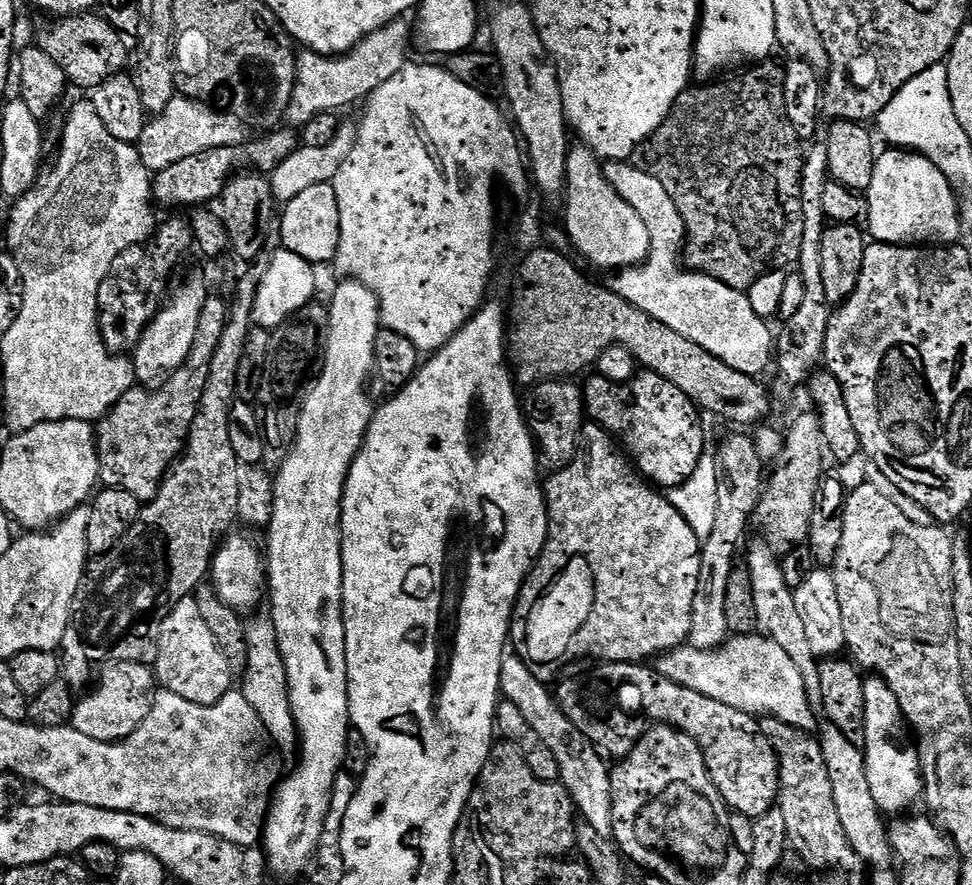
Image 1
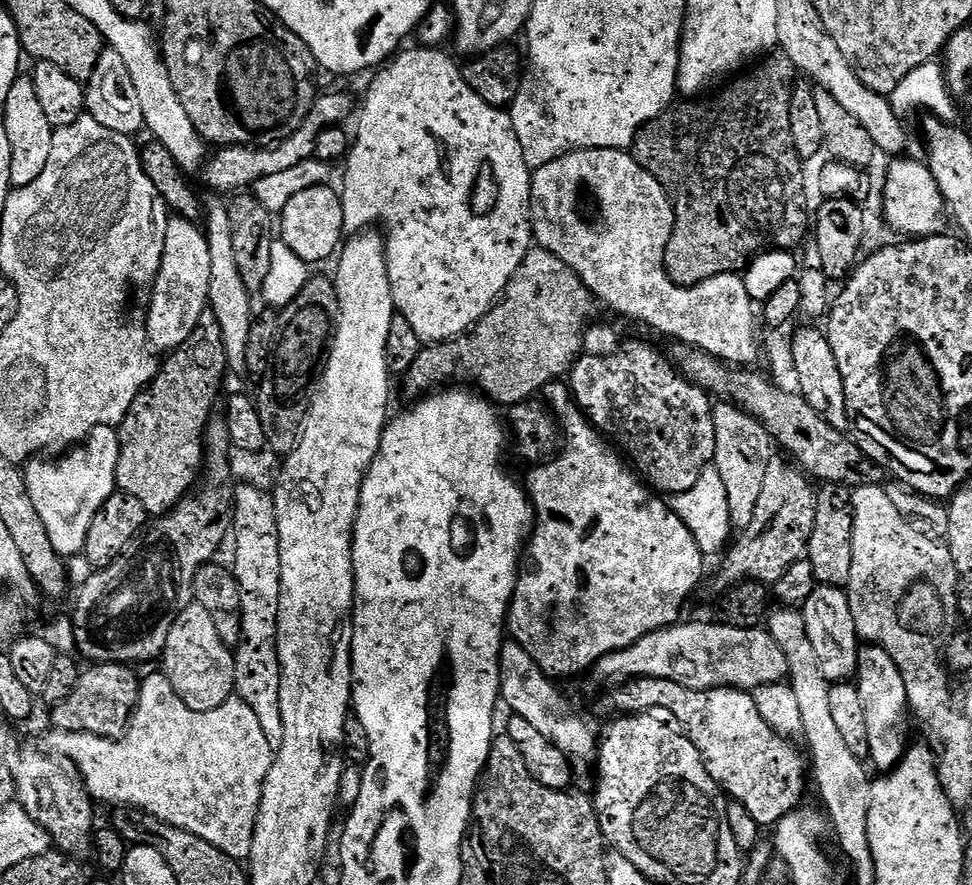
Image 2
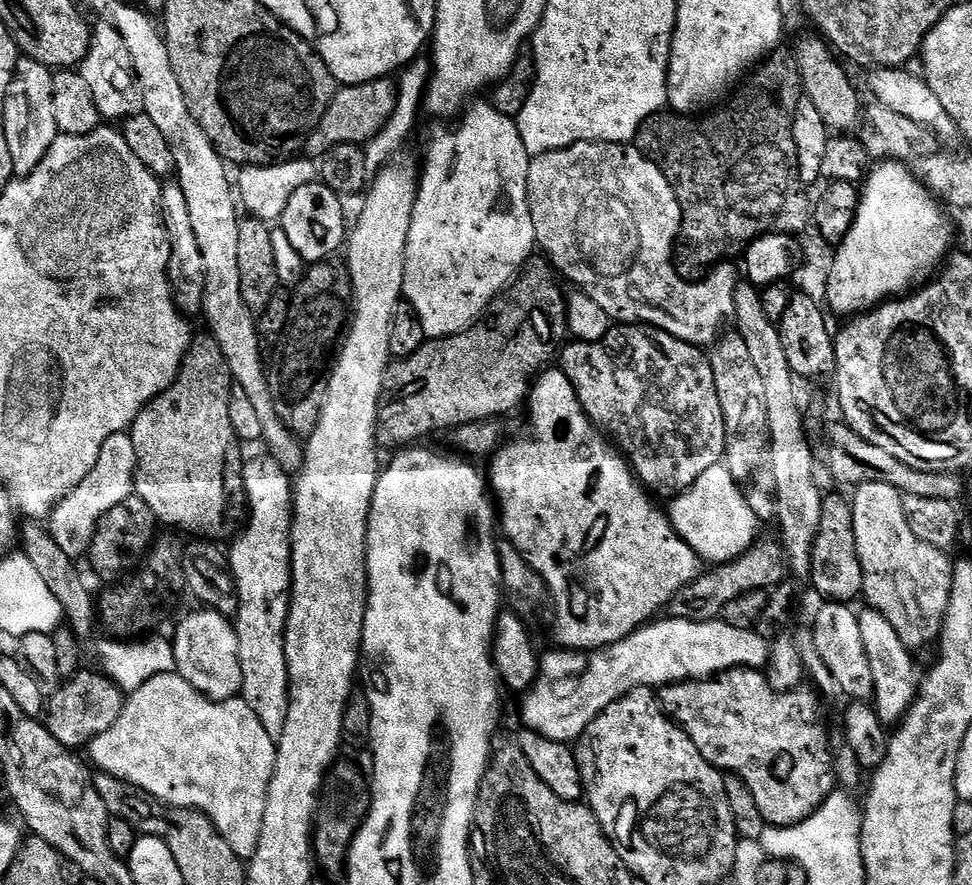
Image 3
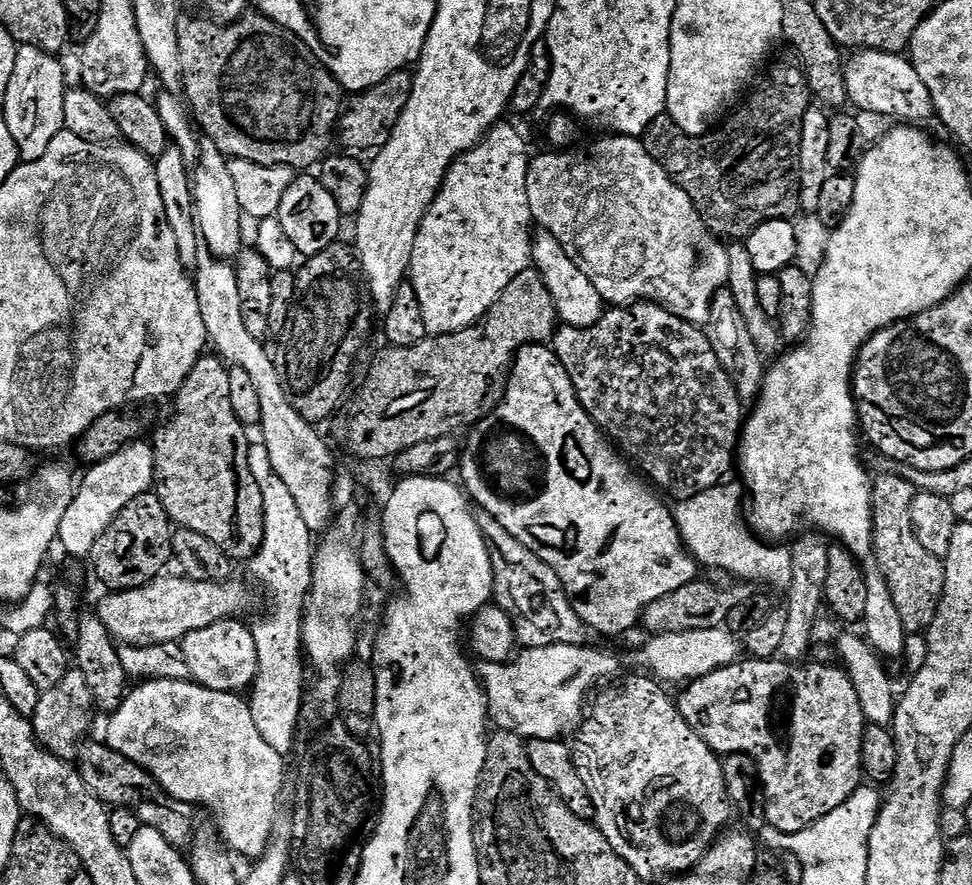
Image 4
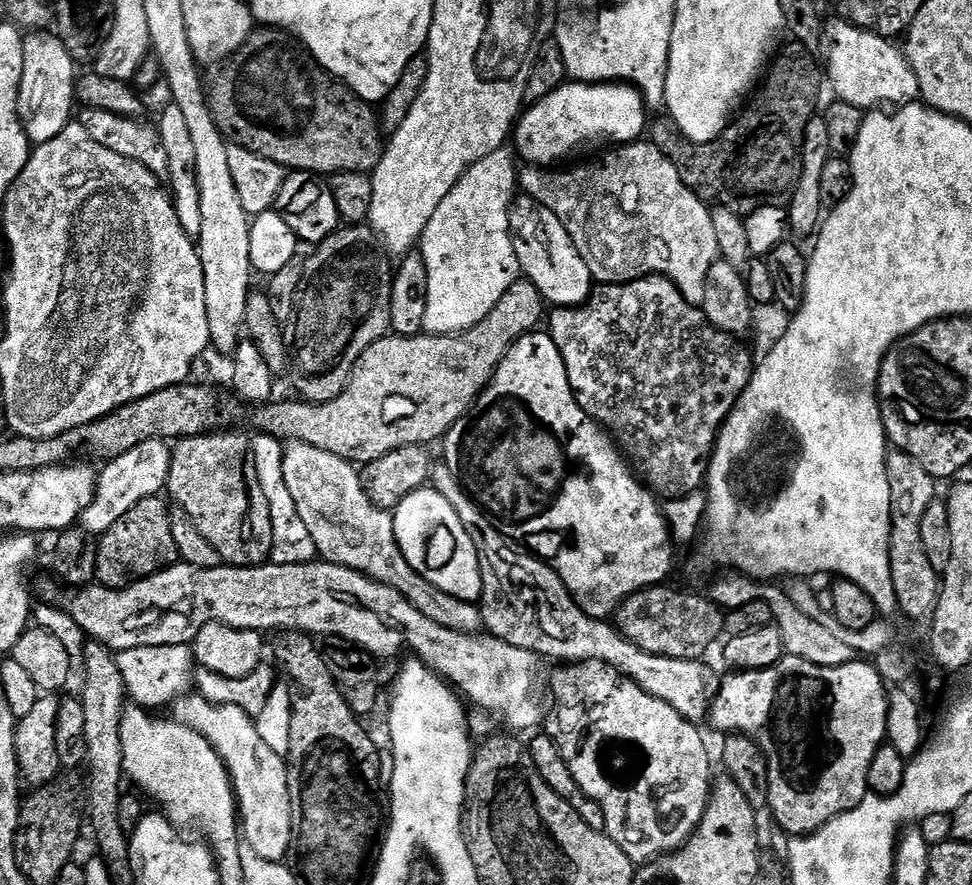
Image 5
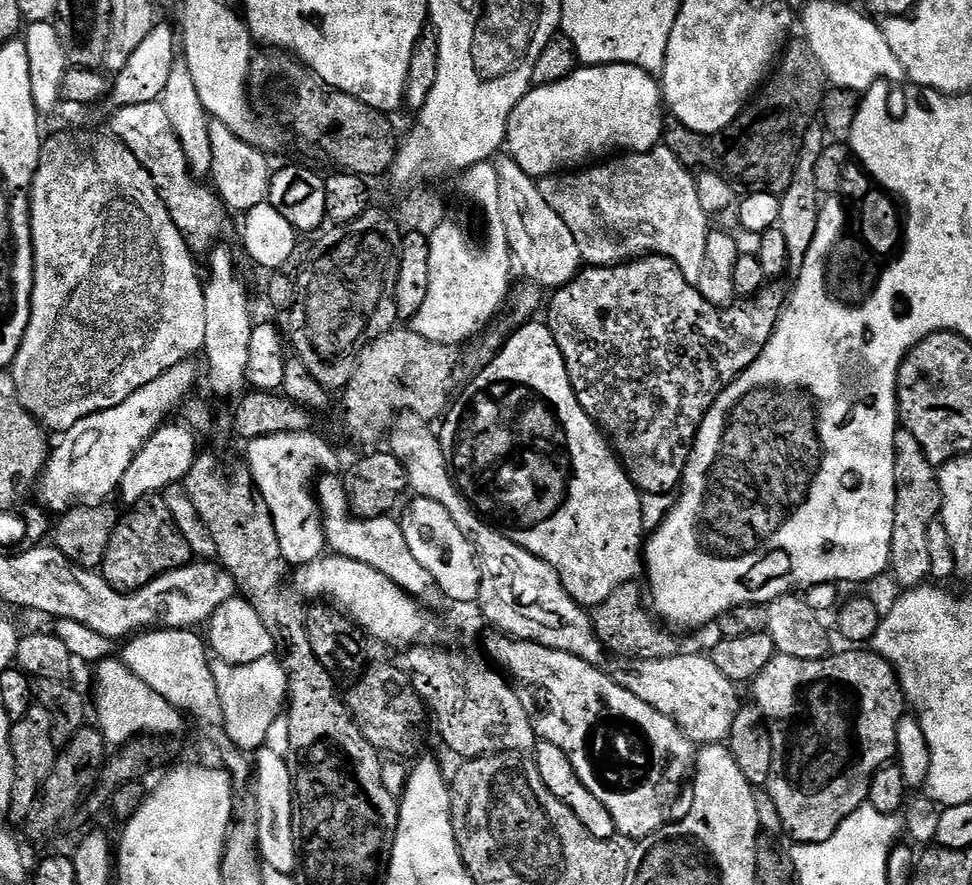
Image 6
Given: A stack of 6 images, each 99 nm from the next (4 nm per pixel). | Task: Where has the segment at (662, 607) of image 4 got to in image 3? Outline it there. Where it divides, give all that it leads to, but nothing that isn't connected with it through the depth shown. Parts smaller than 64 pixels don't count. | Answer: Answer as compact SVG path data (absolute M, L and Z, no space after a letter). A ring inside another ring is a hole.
M757 539L751 548L744 551L743 556L731 560L729 564L718 564L701 571L694 582L678 590L667 607L671 619L690 622L714 620L720 617L722 610L726 610L728 603L734 602L734 598L742 598L742 594L751 592L771 590L776 585L785 583L786 565L781 545L775 539L764 539Z

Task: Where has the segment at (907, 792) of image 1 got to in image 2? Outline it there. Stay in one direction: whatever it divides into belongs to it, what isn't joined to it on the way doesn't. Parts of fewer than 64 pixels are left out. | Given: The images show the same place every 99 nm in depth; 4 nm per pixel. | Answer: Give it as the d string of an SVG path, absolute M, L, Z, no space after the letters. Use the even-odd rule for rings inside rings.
M868 646L863 649L856 663L854 683L858 694L862 694L862 706L866 709L866 738L871 767L891 770L900 763L900 759L910 747L910 712L906 698L906 682L902 682L902 674L885 648Z

